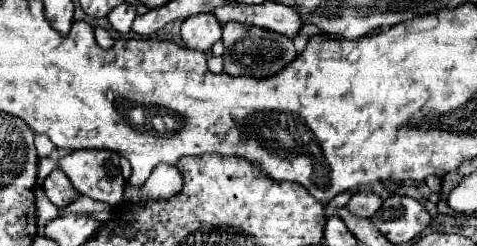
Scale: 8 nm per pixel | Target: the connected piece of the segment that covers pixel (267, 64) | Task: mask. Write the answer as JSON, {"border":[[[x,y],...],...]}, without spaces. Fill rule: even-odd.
{"border":[[[227,22],[223,26],[223,38],[221,40],[225,46],[225,52],[223,52],[225,72],[231,76],[255,76],[255,78],[273,76],[275,70],[287,66],[297,56],[291,38],[275,34],[271,30],[239,24],[239,22]]]}

